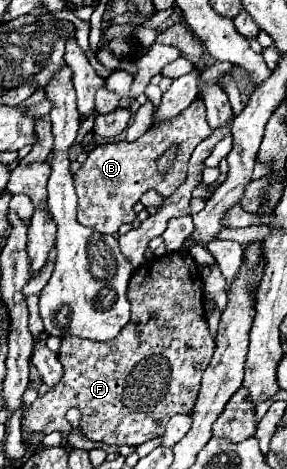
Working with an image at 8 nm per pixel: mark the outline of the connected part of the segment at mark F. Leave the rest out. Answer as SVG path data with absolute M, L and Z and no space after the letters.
M187 250L165 254L139 266L129 282L127 296L131 302L131 320L127 322L127 326L117 334L117 338L109 342L83 340L71 334L63 338L59 360L65 368L65 374L55 388L47 390L45 396L37 398L31 404L23 420L23 432L33 430L51 434L59 430L63 436L67 436L71 432L71 424L65 414L69 408L79 408L79 430L87 438L103 442L107 446L139 446L155 436L161 436L171 416L189 412L193 408L193 402L197 400L203 372L209 366L215 350L215 342L213 338L209 338L205 320L203 283L197 272L197 264L187 254Z

